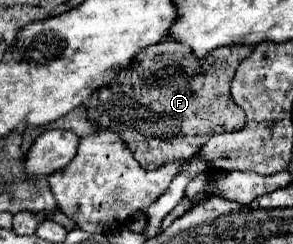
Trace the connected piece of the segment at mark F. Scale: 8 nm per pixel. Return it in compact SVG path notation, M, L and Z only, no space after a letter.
M162 41L138 51L136 59L124 67L116 83L96 89L86 105L86 117L96 131L116 131L126 141L134 159L148 171L160 169L172 161L184 161L198 151L212 135L242 129L246 123L244 111L232 103L230 83L240 61L252 53L252 47L220 47L206 59L198 61L186 45Z

